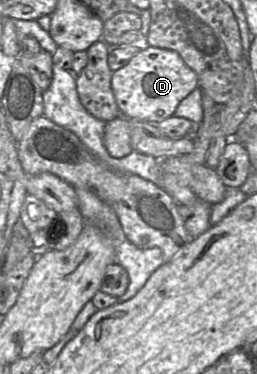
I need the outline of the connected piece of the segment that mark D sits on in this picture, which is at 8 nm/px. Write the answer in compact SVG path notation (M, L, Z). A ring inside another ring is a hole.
M147 43L111 77L111 88L120 114L149 124L157 124L172 117L179 103L197 87L195 72L177 52L151 47Z

